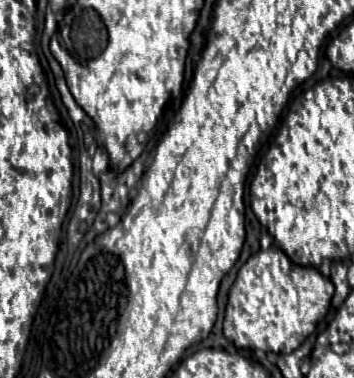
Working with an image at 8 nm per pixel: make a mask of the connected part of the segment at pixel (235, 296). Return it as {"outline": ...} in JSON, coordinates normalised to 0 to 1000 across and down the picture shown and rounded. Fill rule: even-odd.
{"outline":[[[766,653],[754,664],[715,669],[681,701],[681,712],[669,717],[664,749],[647,765],[630,881],[675,923],[692,923],[692,918],[698,923],[737,923],[737,929],[771,929],[788,939],[828,934],[890,876],[895,854],[924,833],[941,775],[946,775],[946,759],[941,759],[935,738],[912,733],[901,722],[901,712],[890,712],[890,706],[833,701],[794,659]]]}

